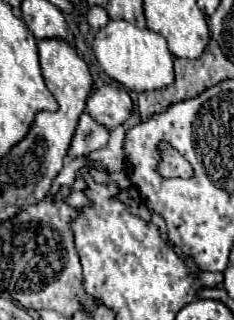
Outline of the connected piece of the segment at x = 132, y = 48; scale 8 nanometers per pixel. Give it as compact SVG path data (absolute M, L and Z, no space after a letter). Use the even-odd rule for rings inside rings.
M109 21L95 35L93 53L111 79L137 93L161 89L173 81L173 55L167 49L167 41L151 29L139 29L127 21Z

